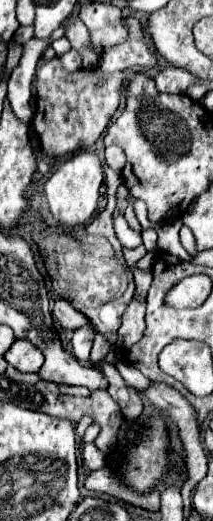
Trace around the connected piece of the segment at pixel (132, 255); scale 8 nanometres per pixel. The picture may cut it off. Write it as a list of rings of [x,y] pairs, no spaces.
[[[143,244],[137,246],[135,250],[125,250],[123,248],[123,256],[125,256],[125,262],[129,264],[129,266],[133,266],[137,260],[140,260],[147,253],[146,248]]]

